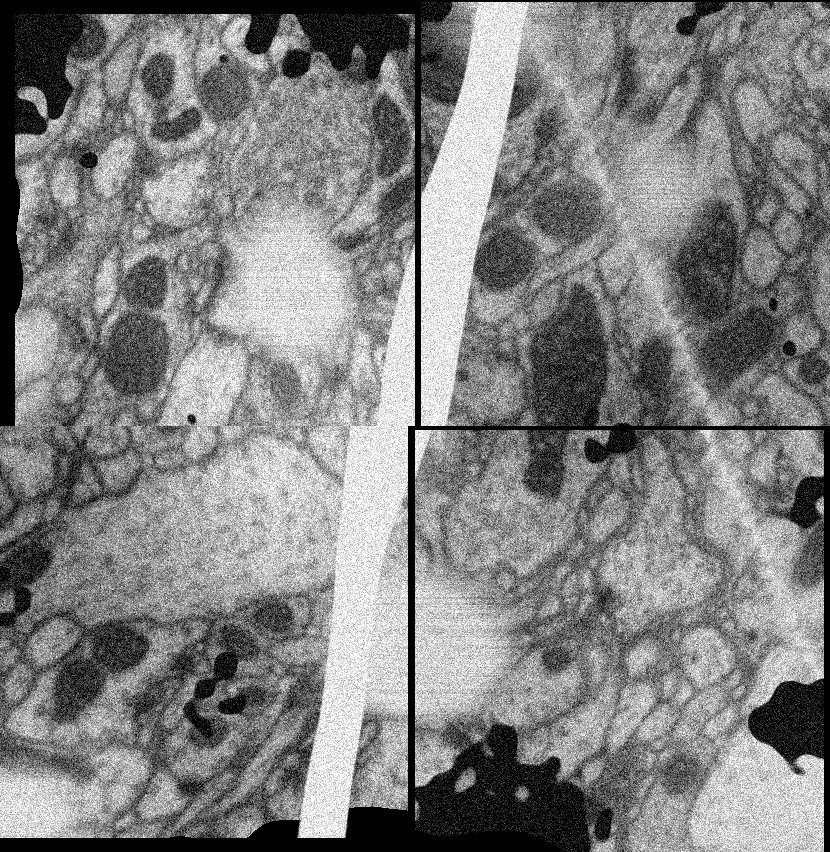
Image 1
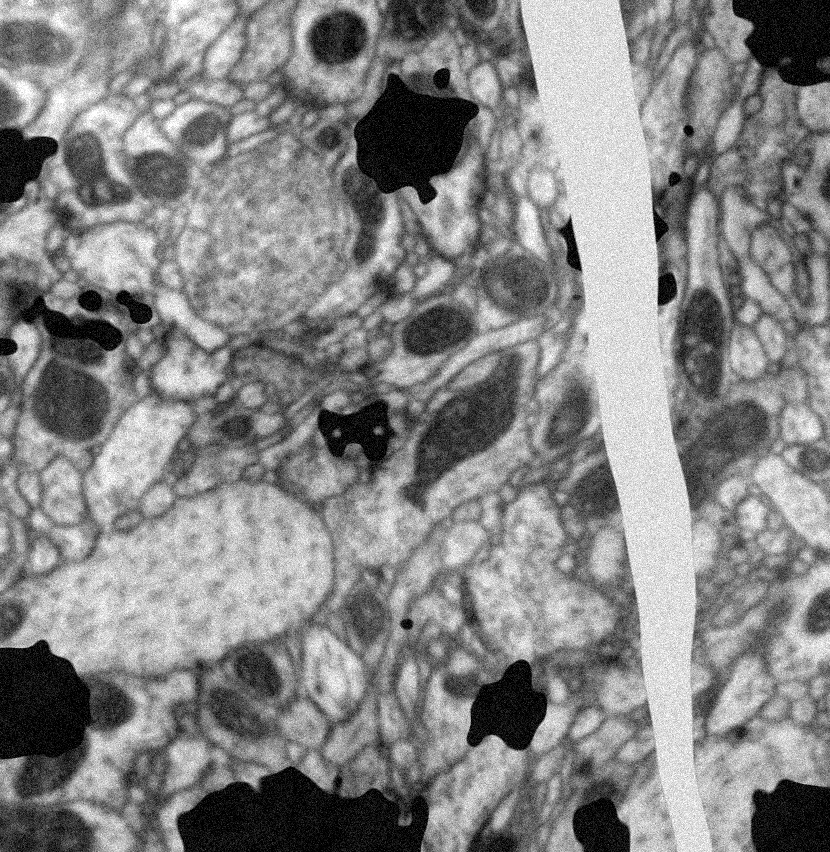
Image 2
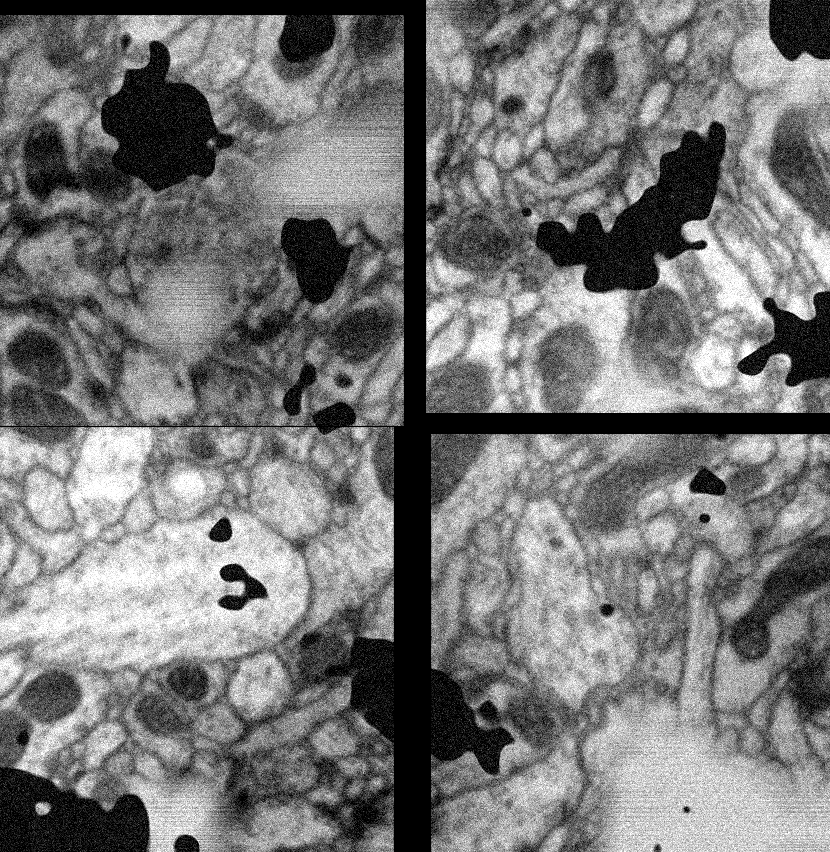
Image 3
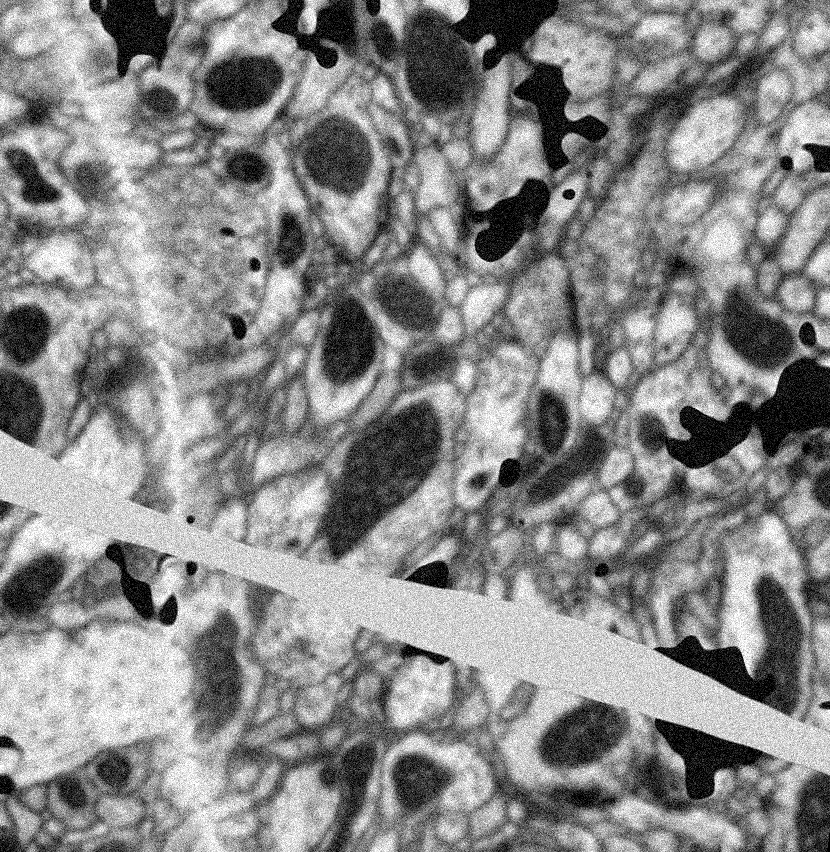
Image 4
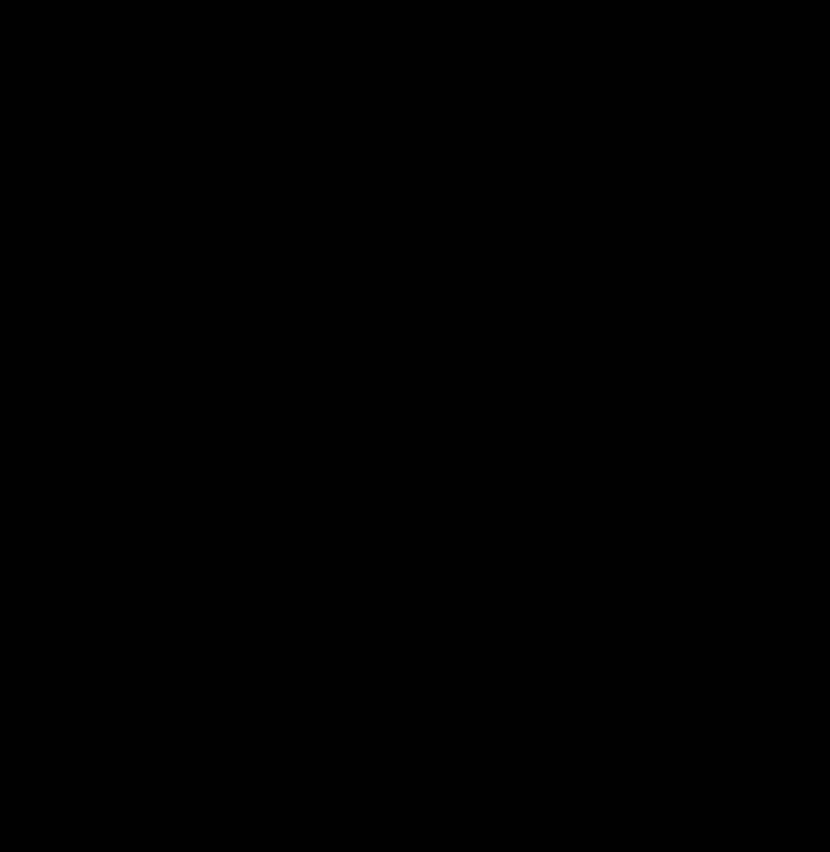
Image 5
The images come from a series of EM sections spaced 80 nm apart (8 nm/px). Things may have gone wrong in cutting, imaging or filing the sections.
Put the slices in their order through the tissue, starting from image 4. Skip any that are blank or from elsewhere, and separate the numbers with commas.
4, 1, 2, 3

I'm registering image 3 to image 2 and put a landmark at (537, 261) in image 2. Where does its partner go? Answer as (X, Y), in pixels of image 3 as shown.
(497, 221)

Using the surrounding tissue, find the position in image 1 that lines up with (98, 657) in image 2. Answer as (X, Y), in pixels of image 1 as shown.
(125, 601)

